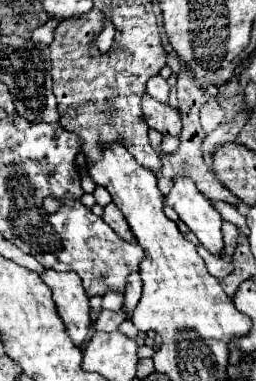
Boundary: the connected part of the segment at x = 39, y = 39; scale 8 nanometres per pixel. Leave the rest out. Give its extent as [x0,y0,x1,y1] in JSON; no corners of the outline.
[33,19,59,45]

